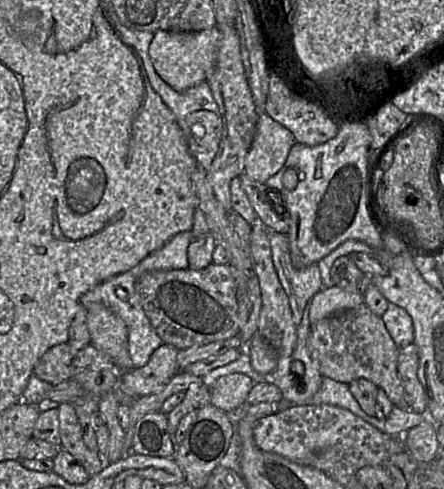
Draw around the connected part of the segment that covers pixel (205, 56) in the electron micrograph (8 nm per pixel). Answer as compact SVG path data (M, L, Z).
M217 23L214 27L204 29L201 31L165 31L165 30L162 30L162 31L156 31L153 33L154 33L154 35L153 35L153 38L152 38L151 43L149 45L149 56L150 56L152 65L154 67L156 73L158 74L158 76L166 84L168 84L172 89L174 89L176 91L185 91L191 87L198 85L201 82L207 80L210 77L211 70L213 69L213 67L215 65L215 61L217 59L217 54L218 54L219 30L217 27Z

